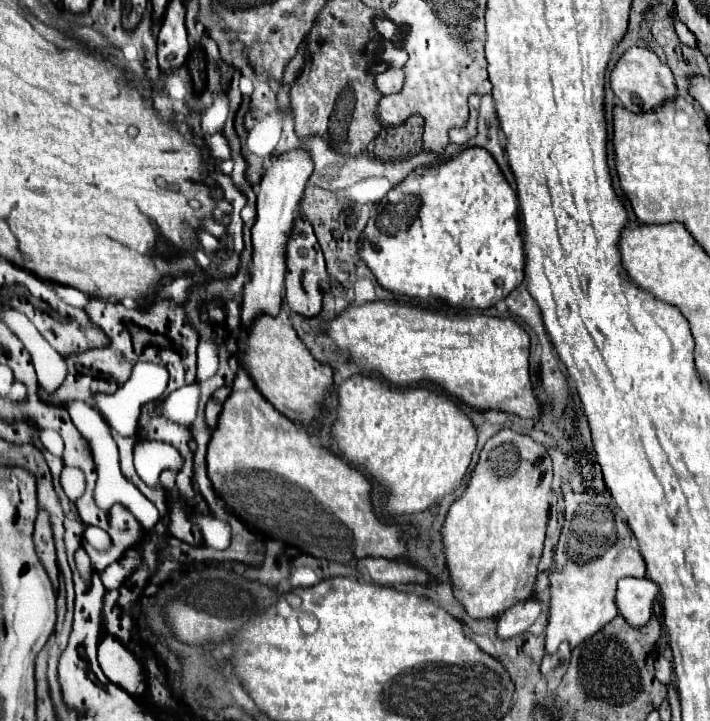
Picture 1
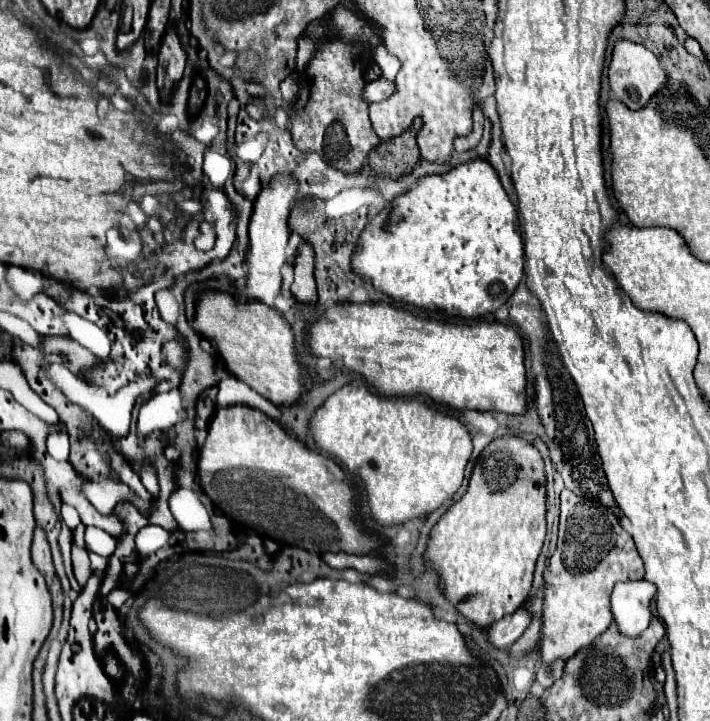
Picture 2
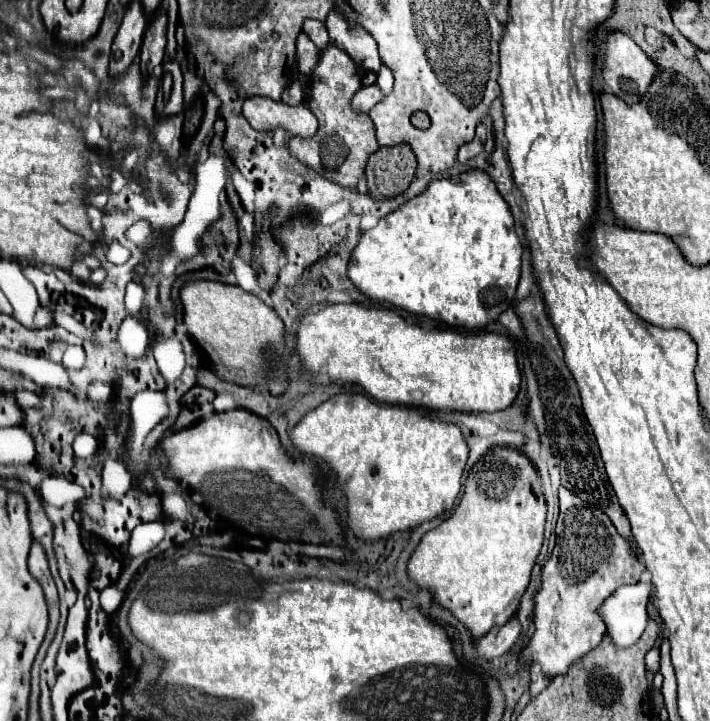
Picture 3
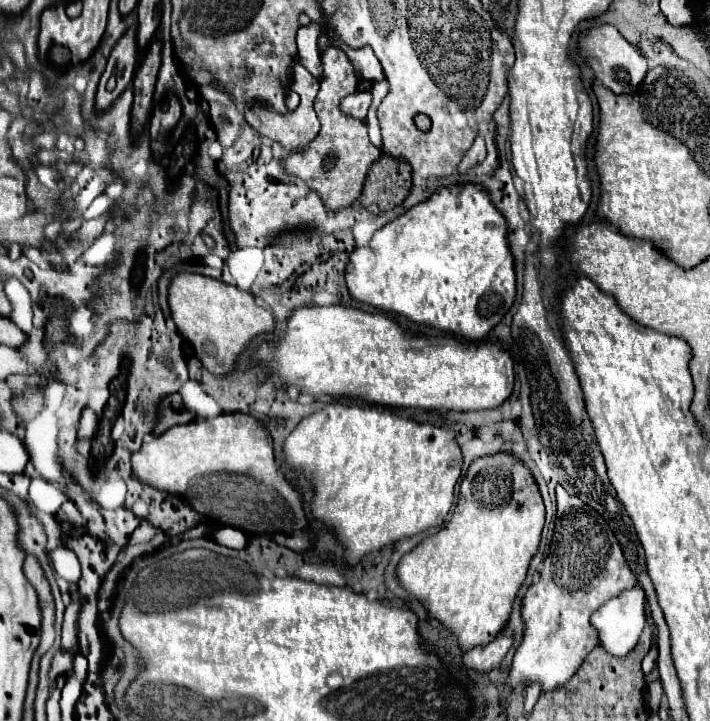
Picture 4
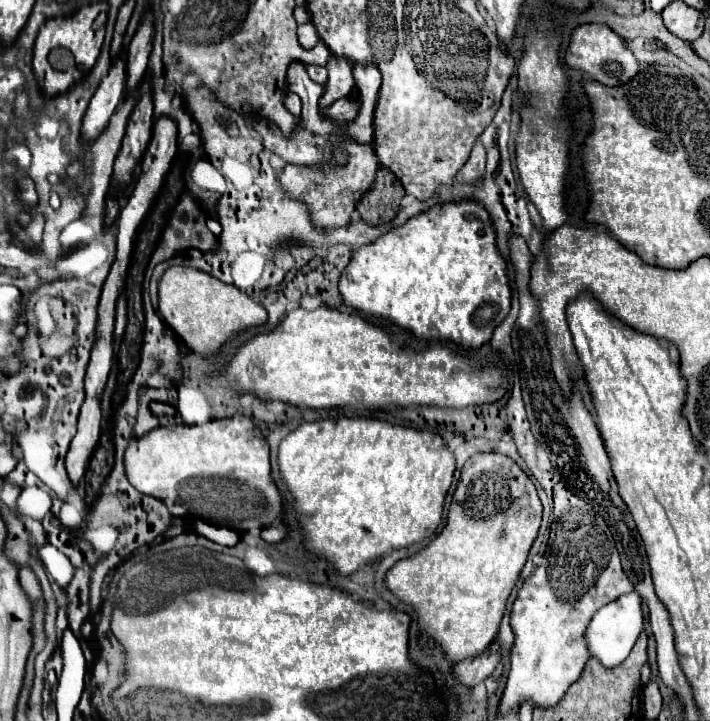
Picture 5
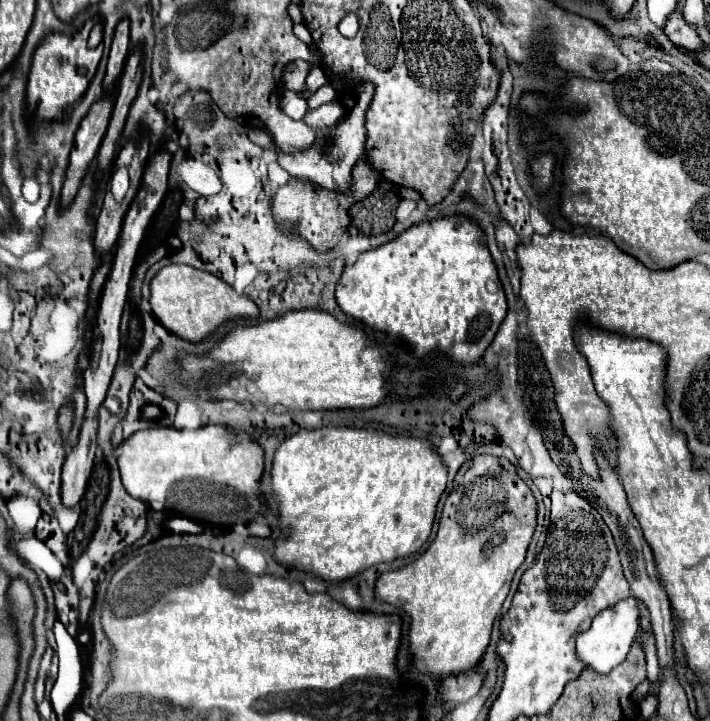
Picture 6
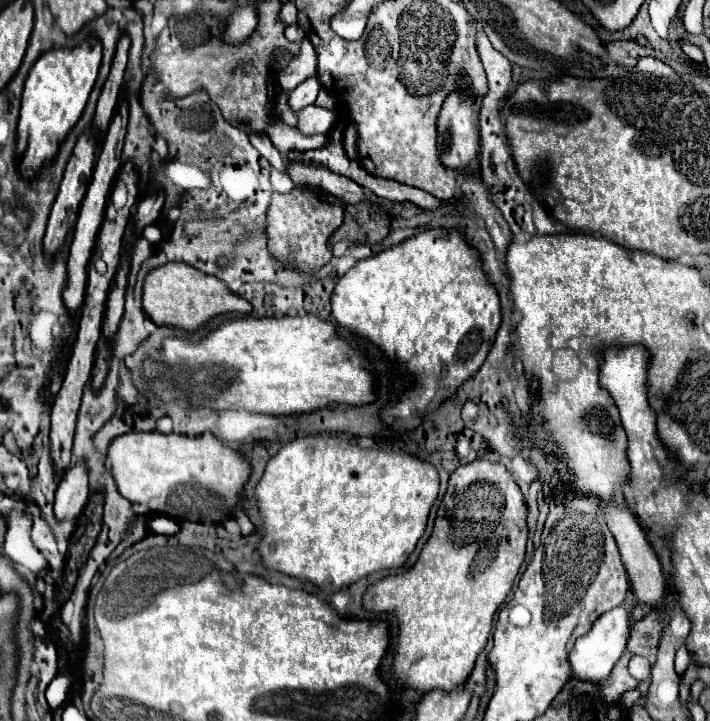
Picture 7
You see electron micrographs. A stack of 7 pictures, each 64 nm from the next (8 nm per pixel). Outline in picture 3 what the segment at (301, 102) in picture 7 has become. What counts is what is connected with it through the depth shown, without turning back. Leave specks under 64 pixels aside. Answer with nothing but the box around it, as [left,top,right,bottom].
[296,32,320,76]

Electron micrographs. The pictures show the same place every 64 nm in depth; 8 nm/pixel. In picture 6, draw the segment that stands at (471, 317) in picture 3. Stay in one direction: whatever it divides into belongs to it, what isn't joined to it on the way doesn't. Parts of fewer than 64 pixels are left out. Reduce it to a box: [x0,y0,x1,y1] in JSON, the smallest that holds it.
[336,216,508,366]

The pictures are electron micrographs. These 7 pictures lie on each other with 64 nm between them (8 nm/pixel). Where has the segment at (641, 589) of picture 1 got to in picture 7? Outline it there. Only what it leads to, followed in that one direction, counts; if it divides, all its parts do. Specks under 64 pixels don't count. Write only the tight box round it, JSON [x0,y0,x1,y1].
[570,606,632,682]

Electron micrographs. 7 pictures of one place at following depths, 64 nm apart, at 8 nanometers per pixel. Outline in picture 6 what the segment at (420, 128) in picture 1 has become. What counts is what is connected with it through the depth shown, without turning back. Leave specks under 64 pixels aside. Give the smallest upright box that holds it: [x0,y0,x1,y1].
[350,178,400,234]

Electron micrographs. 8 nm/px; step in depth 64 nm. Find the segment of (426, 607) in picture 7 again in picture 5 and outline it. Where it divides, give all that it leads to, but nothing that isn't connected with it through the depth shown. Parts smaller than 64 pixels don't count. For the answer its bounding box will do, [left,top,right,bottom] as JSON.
[386,454,542,664]

